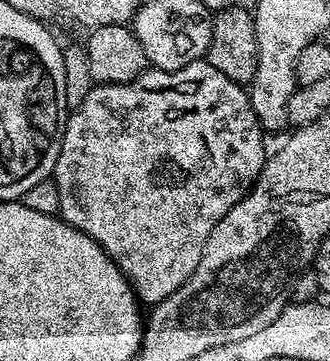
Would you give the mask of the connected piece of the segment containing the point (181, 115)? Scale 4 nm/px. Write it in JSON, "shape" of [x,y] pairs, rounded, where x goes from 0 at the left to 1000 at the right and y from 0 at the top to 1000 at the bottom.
{"shape":[[[621,169],[576,175],[533,197],[448,191],[388,230],[318,230],[279,238],[270,269],[258,269],[258,280],[245,280],[245,291],[224,299],[203,321],[203,355],[167,449],[161,493],[173,512],[173,535],[185,546],[179,596],[212,629],[258,645],[273,662],[294,668],[306,690],[318,690],[318,701],[358,734],[361,751],[397,784],[424,842],[485,839],[500,834],[500,823],[536,812],[536,801],[548,801],[561,778],[573,778],[585,745],[597,745],[609,723],[609,701],[621,690],[621,668],[633,668],[633,645],[645,645],[645,623],[658,623],[658,612],[670,612],[670,601],[682,601],[682,590],[694,590],[694,579],[706,579],[706,568],[718,568],[718,557],[730,557],[770,518],[803,449],[797,382],[803,366],[767,313],[758,260],[727,233],[694,224],[682,202],[645,191],[645,180]]]}

